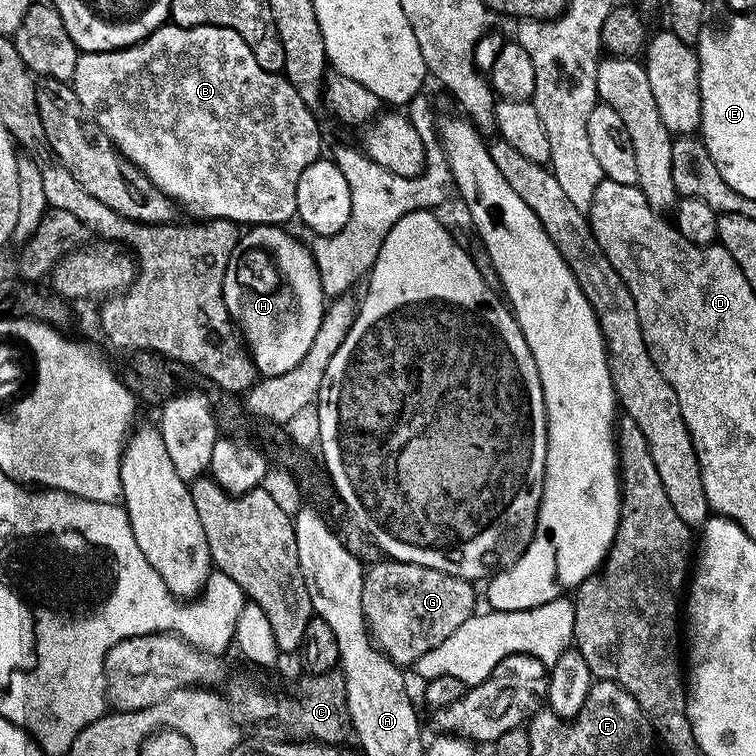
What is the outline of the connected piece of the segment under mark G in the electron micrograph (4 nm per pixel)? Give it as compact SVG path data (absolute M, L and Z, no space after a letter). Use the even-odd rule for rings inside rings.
M386 558L365 571L362 608L371 639L388 659L402 668L440 648L455 630L475 615L476 594L471 581L458 580L432 567Z

